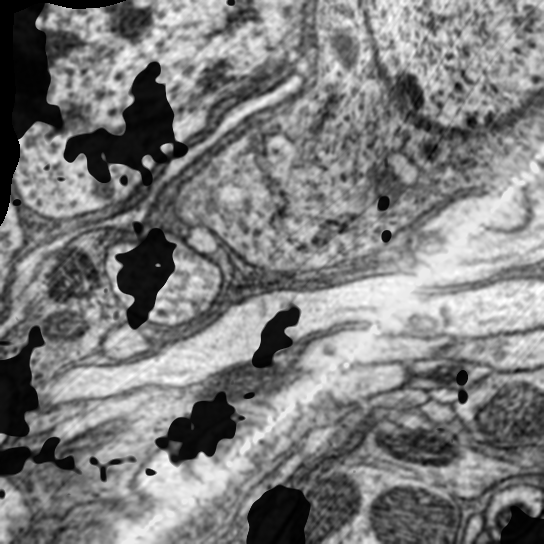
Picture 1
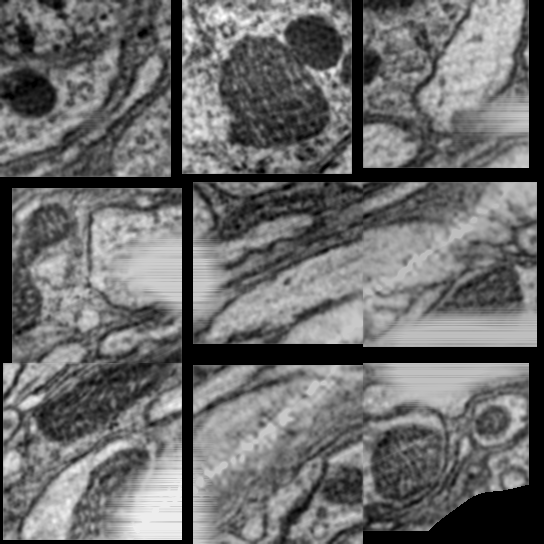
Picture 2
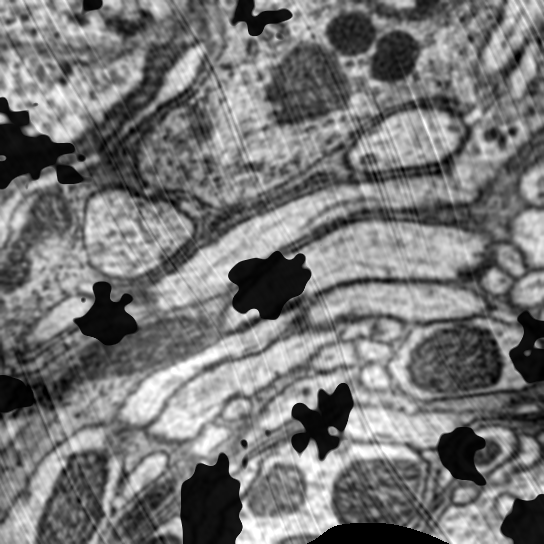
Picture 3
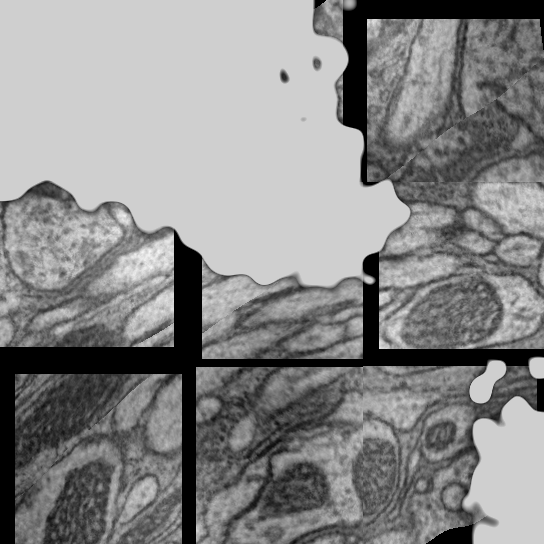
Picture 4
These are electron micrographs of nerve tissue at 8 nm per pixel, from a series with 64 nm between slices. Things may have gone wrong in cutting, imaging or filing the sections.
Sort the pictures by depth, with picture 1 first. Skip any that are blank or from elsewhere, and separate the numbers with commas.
1, 3, 4, 2

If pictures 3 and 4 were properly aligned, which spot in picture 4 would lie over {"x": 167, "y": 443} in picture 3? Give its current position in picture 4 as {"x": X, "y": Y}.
{"x": 154, "y": 468}

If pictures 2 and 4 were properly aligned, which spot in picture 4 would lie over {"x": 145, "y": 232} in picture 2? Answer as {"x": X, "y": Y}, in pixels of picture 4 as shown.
{"x": 59, "y": 221}

